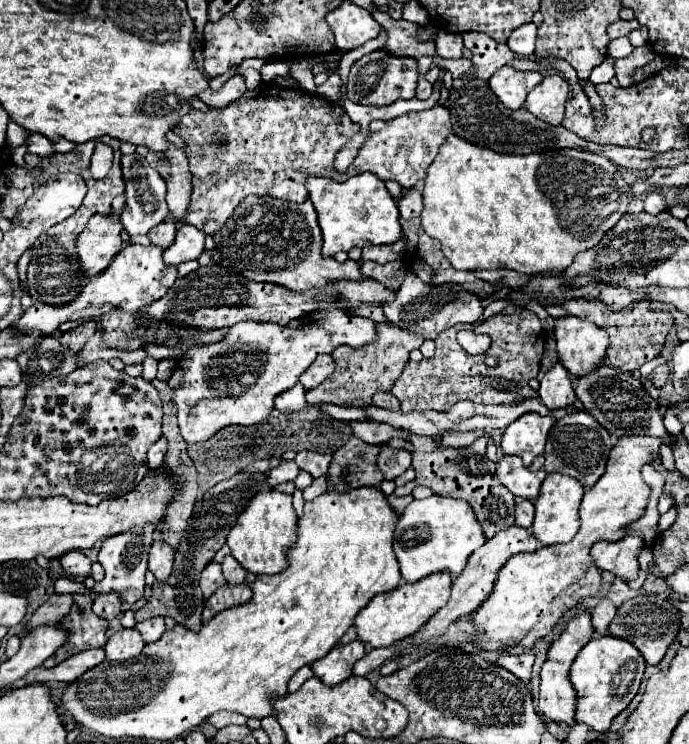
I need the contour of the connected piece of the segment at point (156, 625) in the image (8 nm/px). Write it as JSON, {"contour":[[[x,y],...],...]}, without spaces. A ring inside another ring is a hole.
{"contour":[[[154,616],[154,618],[148,618],[144,622],[138,622],[136,630],[142,634],[144,642],[156,642],[156,640],[160,640],[160,636],[166,630],[164,618],[162,616]]]}

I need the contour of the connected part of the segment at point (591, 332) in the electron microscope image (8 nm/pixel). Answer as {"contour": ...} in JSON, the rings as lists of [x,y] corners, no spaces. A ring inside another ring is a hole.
{"contour":[[[572,314],[560,316],[556,318],[554,336],[558,358],[574,376],[584,376],[584,372],[594,370],[606,356],[608,336],[590,320],[580,320]]]}

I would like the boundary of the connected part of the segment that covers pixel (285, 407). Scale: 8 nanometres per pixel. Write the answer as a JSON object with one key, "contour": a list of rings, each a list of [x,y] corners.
{"contour":[[[298,382],[294,388],[288,388],[286,392],[282,392],[282,394],[274,400],[274,406],[276,406],[276,410],[280,410],[282,414],[290,414],[290,412],[304,410],[304,408],[308,406],[304,394],[306,394],[306,390],[304,390],[304,386]]]}

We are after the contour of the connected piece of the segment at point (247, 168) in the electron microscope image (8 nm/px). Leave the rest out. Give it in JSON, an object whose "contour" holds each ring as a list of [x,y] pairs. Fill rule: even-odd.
{"contour":[[[262,82],[258,84],[254,90],[248,90],[244,92],[236,102],[228,104],[226,108],[220,108],[220,110],[208,110],[208,112],[198,112],[198,110],[192,110],[190,116],[184,116],[176,126],[174,126],[174,132],[186,142],[186,156],[190,160],[190,172],[192,172],[192,186],[194,186],[194,192],[192,192],[192,206],[190,206],[190,214],[186,216],[186,220],[180,220],[182,224],[192,224],[196,226],[198,230],[206,232],[206,234],[214,234],[218,232],[220,228],[224,228],[226,220],[232,218],[234,214],[234,208],[242,202],[242,198],[250,196],[250,194],[256,194],[256,196],[272,196],[272,198],[282,198],[286,202],[296,202],[296,204],[302,204],[308,198],[308,191],[304,184],[310,176],[326,176],[326,178],[334,178],[336,180],[336,174],[340,174],[336,168],[334,168],[334,158],[336,154],[348,144],[348,140],[358,134],[358,124],[354,124],[346,112],[338,110],[338,104],[336,102],[328,102],[326,98],[322,98],[320,94],[310,94],[310,92],[304,92],[300,88],[282,88],[274,82]],[[222,134],[226,136],[226,142],[218,142],[216,136]]]}

